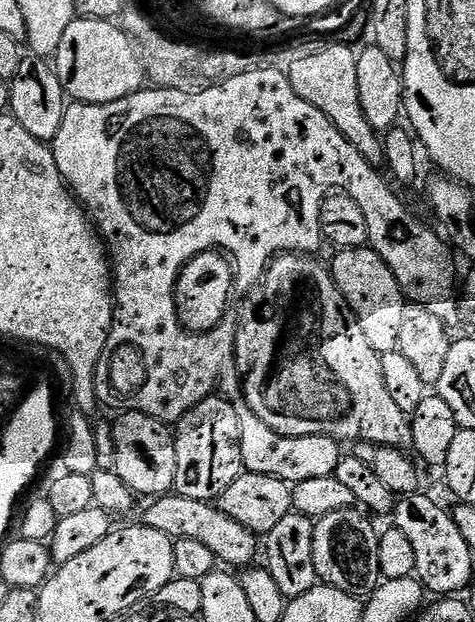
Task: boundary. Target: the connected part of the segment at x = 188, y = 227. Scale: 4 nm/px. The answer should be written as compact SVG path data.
M281 70L254 71L253 73L240 74L201 94L183 94L181 90L147 86L138 92L132 92L130 96L114 100L108 104L81 104L71 102L66 105L61 128L57 131L55 140L49 144L53 158L57 162L57 170L61 170L63 181L71 189L71 195L83 205L83 211L87 213L92 224L95 225L109 257L109 263L113 273L113 299L115 313L111 319L109 338L105 342L105 350L93 369L93 395L107 408L119 408L120 413L140 412L149 414L153 418L164 422L178 422L184 414L202 400L208 400L210 396L218 395L228 400L237 410L237 422L239 423L239 441L241 442L241 458L246 471L253 474L269 474L269 478L281 478L285 483L292 486L305 482L309 478L325 478L333 476L341 459L340 441L328 436L282 436L277 434L253 410L249 410L249 402L243 397L243 385L239 379L239 371L235 365L235 330L234 323L222 322L216 325L210 332L188 332L178 318L175 309L175 284L179 274L190 260L201 255L202 252L222 250L229 254L234 267L266 269L267 265L280 254L314 255L320 246L323 246L323 223L321 222L321 210L323 201L336 190L341 190L342 195L351 196L357 206L361 206L361 214L365 214L365 226L367 227L367 244L377 246L379 257L390 263L393 270L393 278L405 290L408 301L424 306L430 306L442 320L450 321L455 312L455 304L450 298L457 292L457 280L455 284L455 264L451 261L451 252L446 248L444 237L434 227L429 228L422 224L417 217L413 216L403 205L402 200L393 189L387 185L386 180L379 174L379 168L370 164L361 154L357 154L354 146L346 140L317 110L317 106L309 106L297 90L289 82L286 72Z

